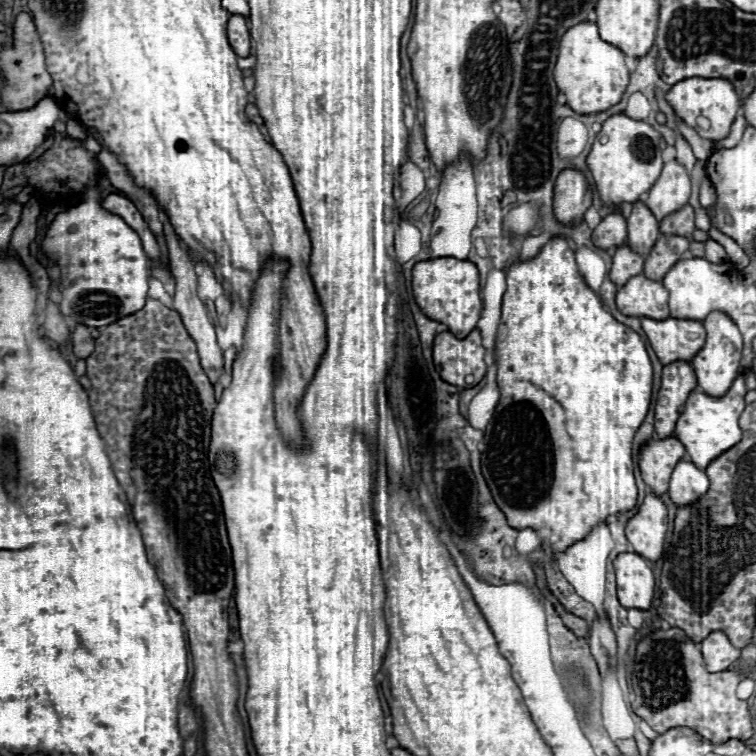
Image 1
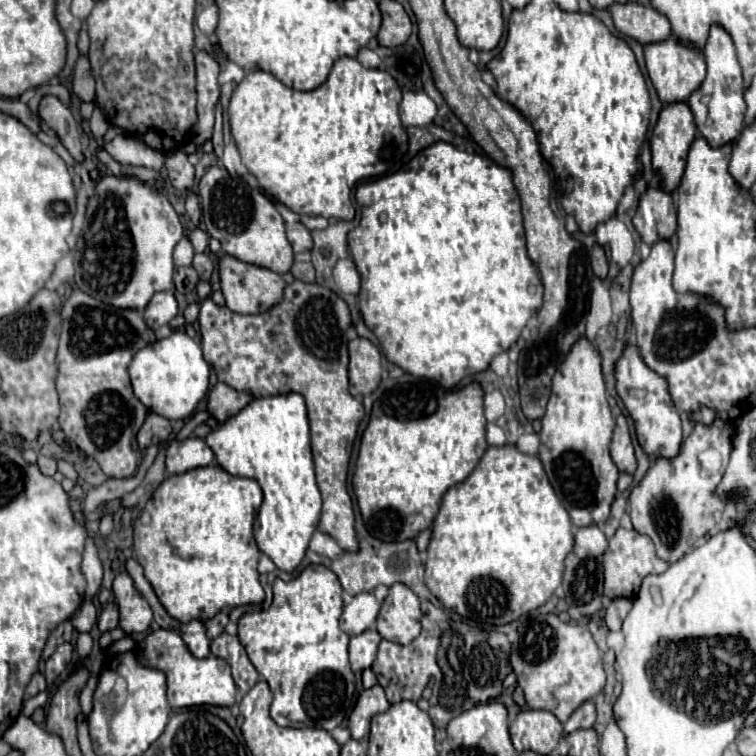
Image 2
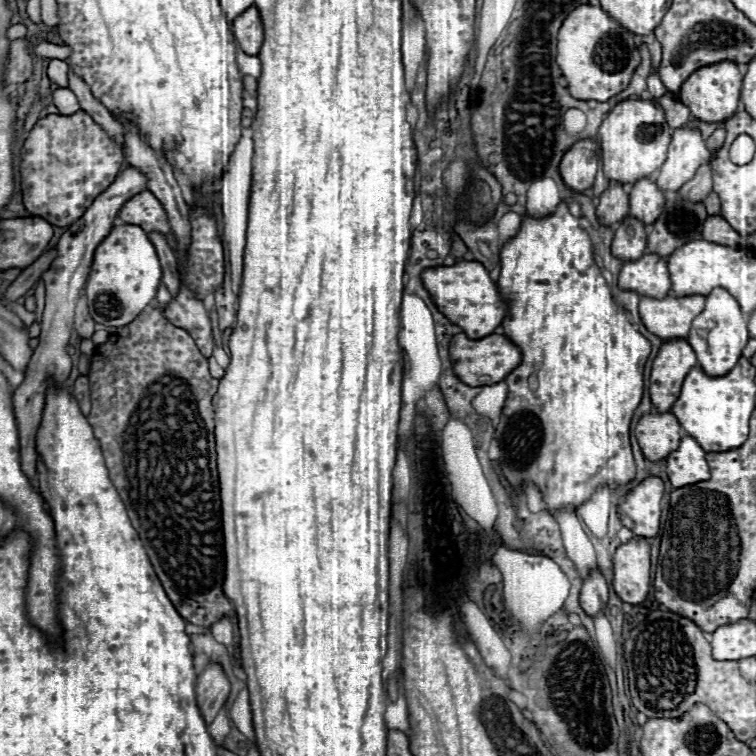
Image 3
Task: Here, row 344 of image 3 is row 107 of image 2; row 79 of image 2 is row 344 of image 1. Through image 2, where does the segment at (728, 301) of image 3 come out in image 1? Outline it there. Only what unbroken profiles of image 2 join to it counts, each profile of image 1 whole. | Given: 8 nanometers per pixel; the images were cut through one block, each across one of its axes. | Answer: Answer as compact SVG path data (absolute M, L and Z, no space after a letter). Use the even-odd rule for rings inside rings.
M712 312L704 320L706 328L706 344L704 348L694 356L692 368L698 378L698 388L702 392L708 392L708 396L724 396L728 388L732 386L732 380L740 376L740 358L742 358L742 336L736 328L736 324L724 314L724 312Z

